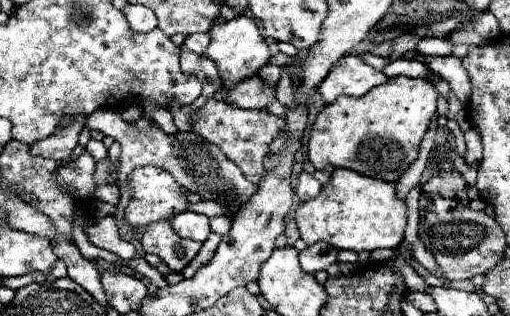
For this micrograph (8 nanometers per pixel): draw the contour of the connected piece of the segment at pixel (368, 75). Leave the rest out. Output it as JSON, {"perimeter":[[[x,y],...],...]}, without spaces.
{"perimeter":[[[357,55],[341,57],[329,71],[329,75],[319,85],[319,93],[325,103],[333,103],[341,95],[361,97],[371,91],[375,85],[387,83],[387,75],[367,65]]]}

